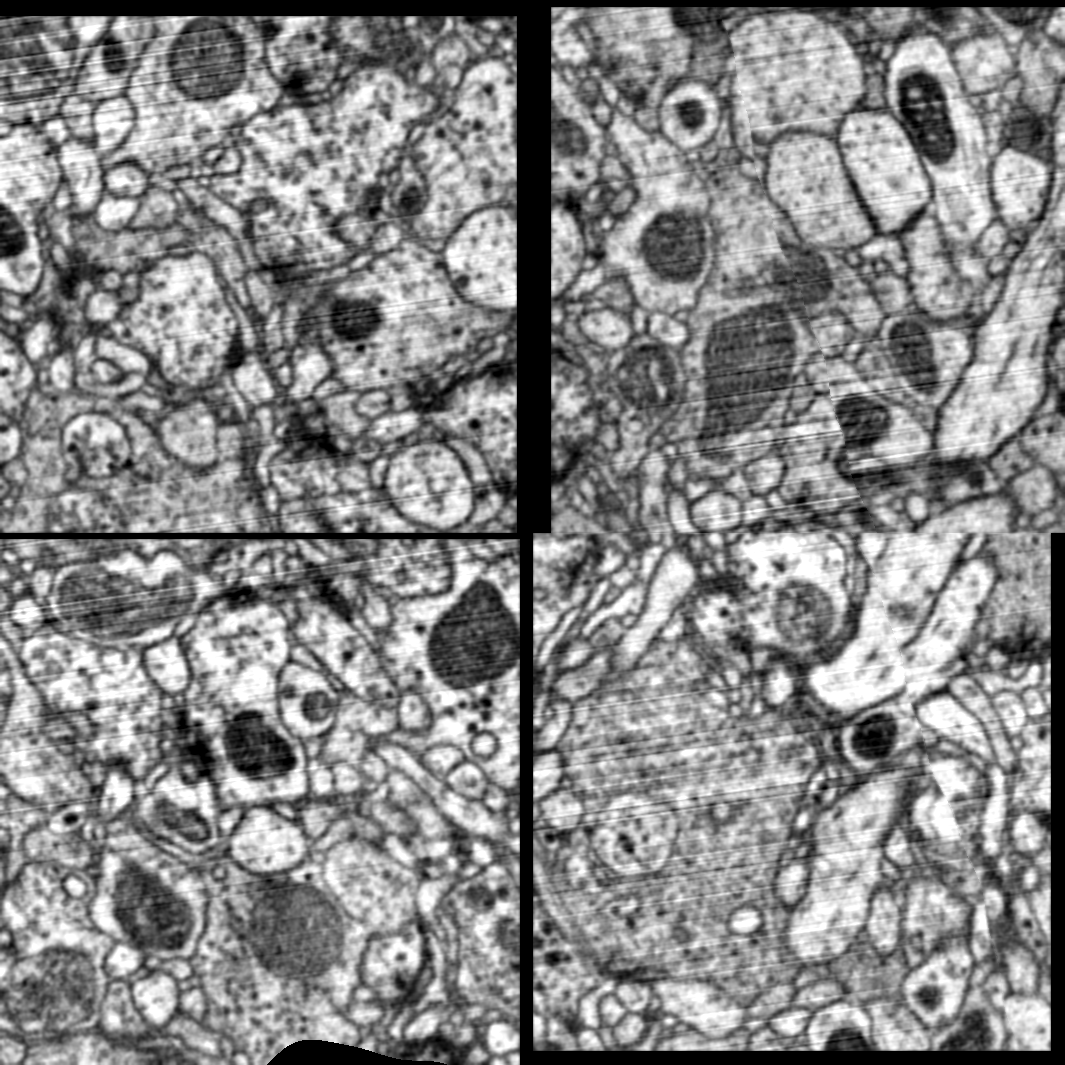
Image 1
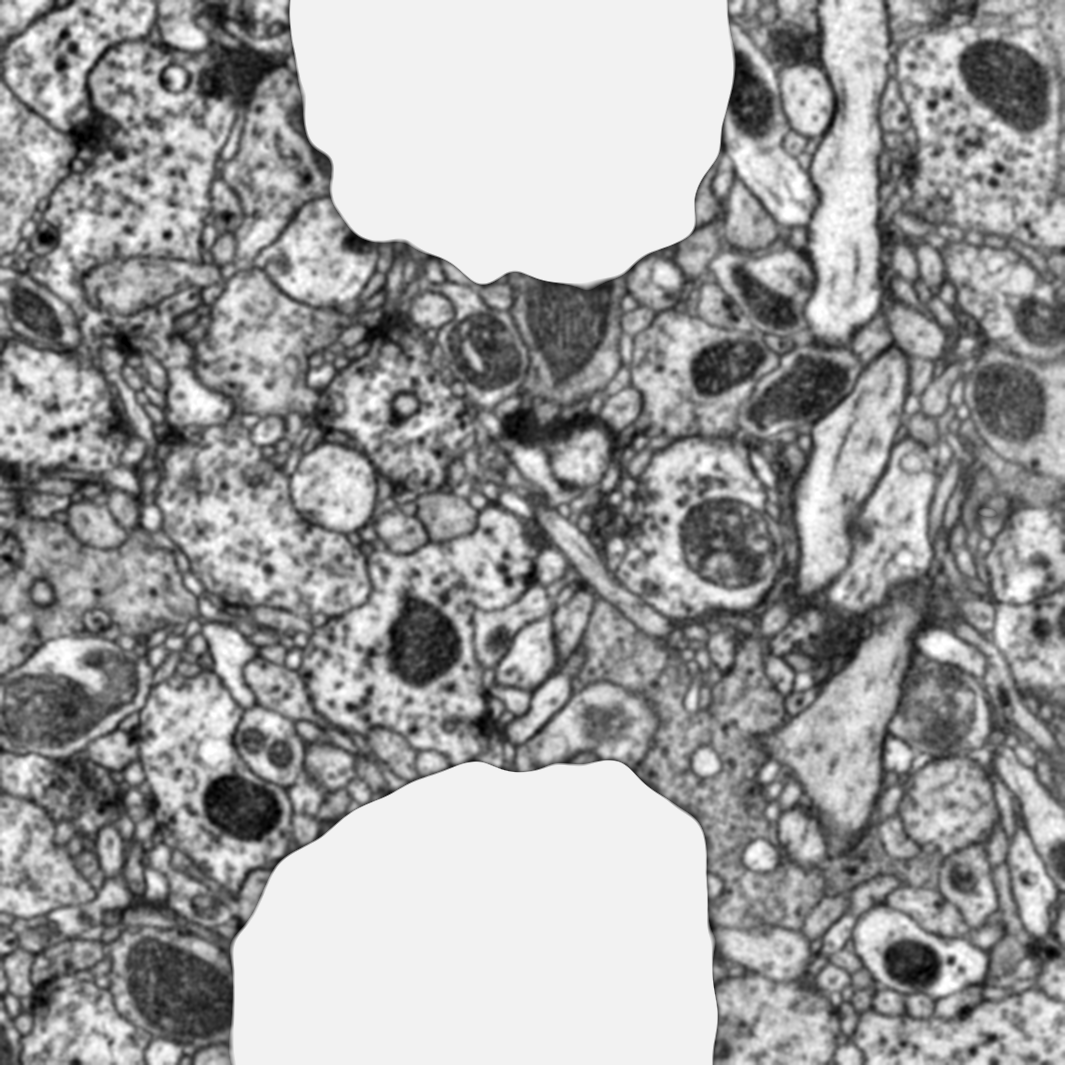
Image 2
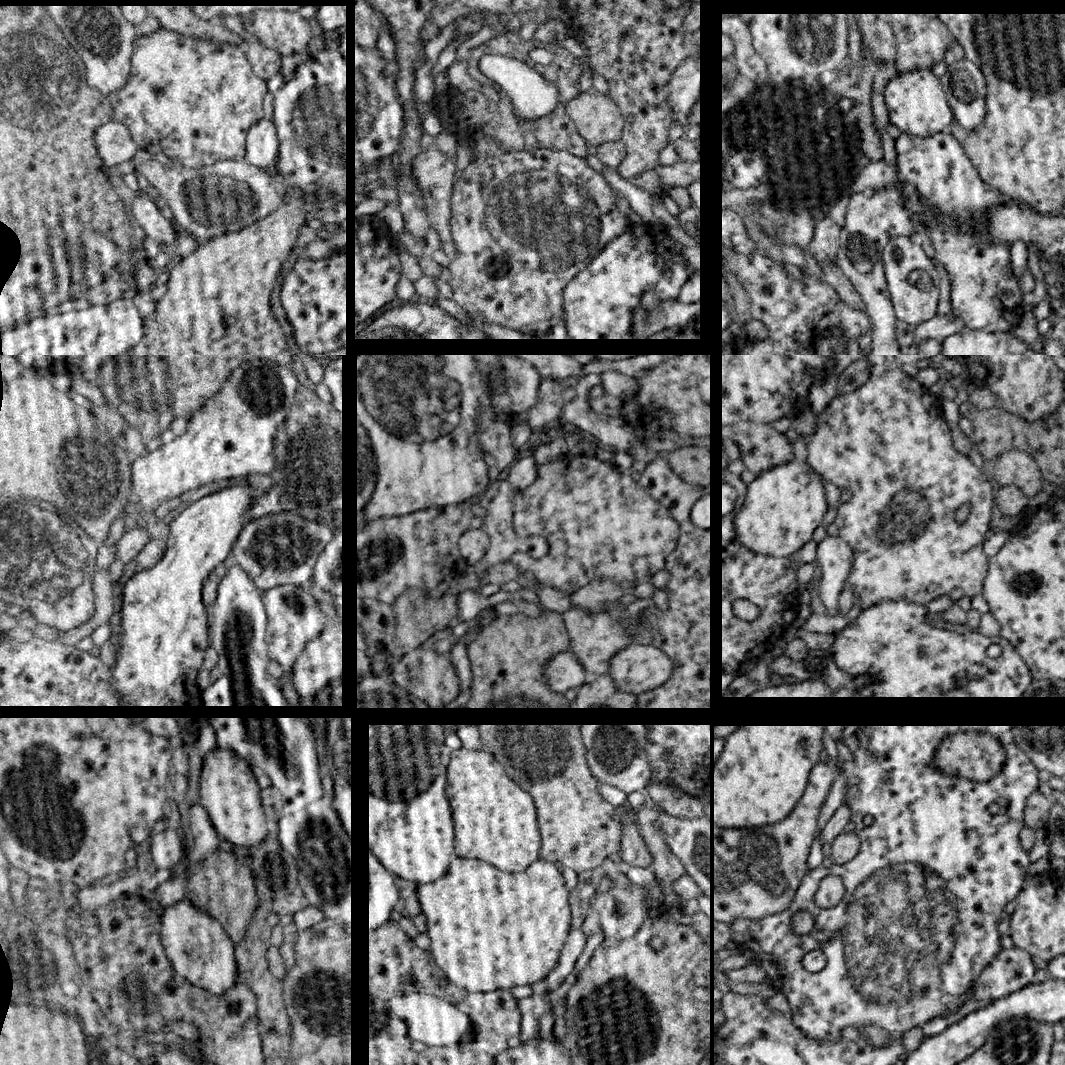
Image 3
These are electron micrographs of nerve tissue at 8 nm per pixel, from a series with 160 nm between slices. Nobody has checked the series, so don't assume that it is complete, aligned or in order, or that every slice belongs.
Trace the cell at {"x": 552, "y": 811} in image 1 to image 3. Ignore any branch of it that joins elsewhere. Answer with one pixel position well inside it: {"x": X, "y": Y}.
{"x": 597, "y": 117}

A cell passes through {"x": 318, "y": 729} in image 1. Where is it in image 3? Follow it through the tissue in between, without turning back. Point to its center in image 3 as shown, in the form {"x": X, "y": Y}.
{"x": 913, "y": 281}

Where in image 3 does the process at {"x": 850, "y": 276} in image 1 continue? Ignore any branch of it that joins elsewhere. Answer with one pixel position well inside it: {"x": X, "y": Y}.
{"x": 540, "y": 743}

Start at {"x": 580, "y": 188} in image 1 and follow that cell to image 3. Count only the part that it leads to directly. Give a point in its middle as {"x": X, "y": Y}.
{"x": 750, "y": 873}

